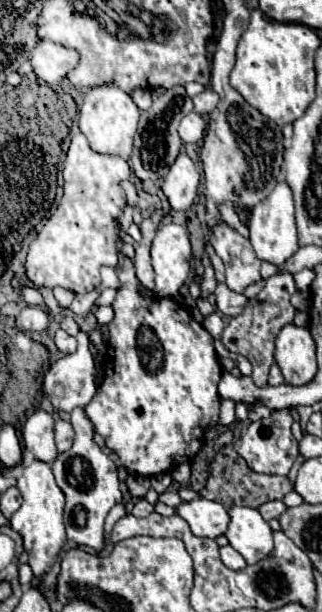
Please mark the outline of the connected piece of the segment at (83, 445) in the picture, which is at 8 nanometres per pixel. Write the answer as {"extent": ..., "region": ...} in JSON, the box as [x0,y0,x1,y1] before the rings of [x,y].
{"extent":[52,407,122,551],"region":[[[76,407],[70,415],[72,415],[70,423],[76,431],[74,445],[70,451],[60,453],[52,463],[56,483],[66,495],[66,507],[64,507],[66,535],[70,541],[78,545],[86,545],[100,551],[104,547],[104,519],[114,505],[122,503],[118,469],[114,461],[102,451],[102,447],[94,441],[96,429],[88,419],[88,415],[84,413],[84,409]]]}

